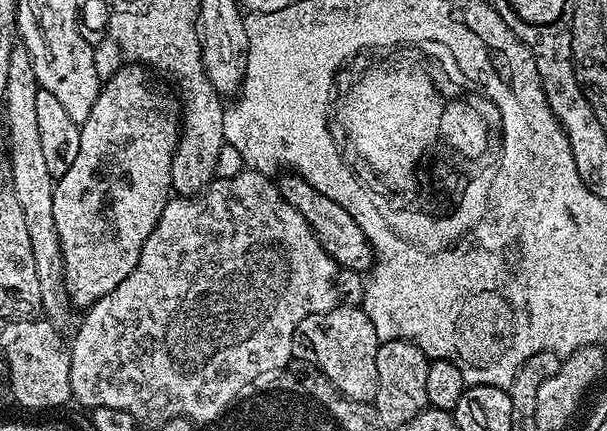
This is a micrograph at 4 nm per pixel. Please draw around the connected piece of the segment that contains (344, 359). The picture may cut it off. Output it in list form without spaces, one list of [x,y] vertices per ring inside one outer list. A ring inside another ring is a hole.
[[[339,306],[324,314],[312,314],[308,318],[304,318],[304,322],[300,322],[296,326],[296,334],[292,334],[293,359],[295,361],[307,360],[315,364],[342,395],[352,398],[356,402],[365,404],[373,402],[378,385],[376,382],[376,350],[380,341],[376,338],[376,330],[372,326],[370,317],[369,311],[362,308]]]

